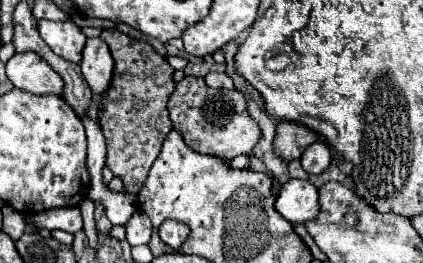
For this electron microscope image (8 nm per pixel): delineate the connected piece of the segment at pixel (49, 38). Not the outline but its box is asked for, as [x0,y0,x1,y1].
[37,21,87,63]

